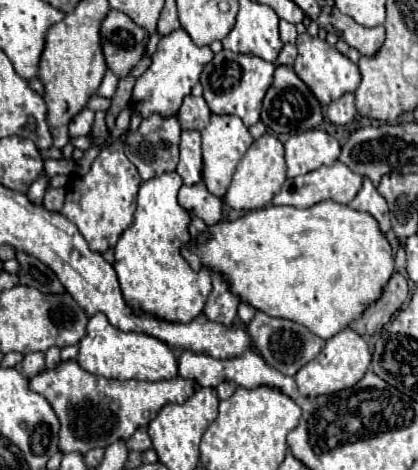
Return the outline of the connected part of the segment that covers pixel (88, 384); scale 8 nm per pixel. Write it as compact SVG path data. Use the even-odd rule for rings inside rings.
M60 361L54 369L42 369L30 377L30 389L44 395L60 421L58 451L62 453L88 453L90 449L106 449L118 439L128 441L138 427L148 423L168 403L184 403L200 387L194 379L174 377L170 381L110 381L88 373L76 361Z

